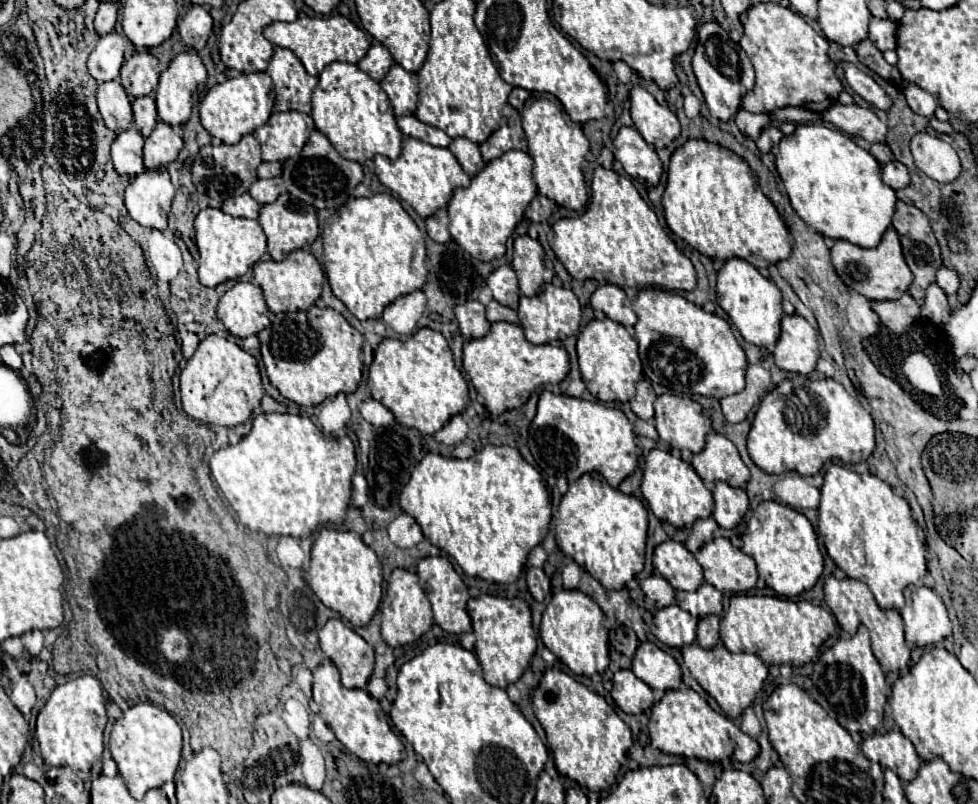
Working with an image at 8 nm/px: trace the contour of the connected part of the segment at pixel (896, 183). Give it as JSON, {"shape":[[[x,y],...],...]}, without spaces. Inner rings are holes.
{"shape":[[[890,161],[888,165],[884,165],[882,169],[882,179],[886,185],[890,185],[892,189],[904,189],[908,187],[910,183],[910,177],[908,177],[908,169],[898,163],[898,161]]]}

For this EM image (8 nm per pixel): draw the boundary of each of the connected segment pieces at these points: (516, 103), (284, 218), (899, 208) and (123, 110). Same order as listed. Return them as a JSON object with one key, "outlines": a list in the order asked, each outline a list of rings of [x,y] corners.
{"outlines":[[[[514,87],[512,89],[512,93],[508,95],[508,103],[514,107],[514,109],[522,109],[522,105],[524,105],[524,101],[530,97],[530,93],[526,91],[526,89],[522,89],[522,87]]],[[[282,193],[274,203],[262,205],[258,223],[262,225],[262,229],[268,237],[268,253],[272,255],[274,261],[282,261],[294,249],[302,249],[306,245],[312,245],[314,239],[320,235],[316,209],[310,203],[304,203],[296,197],[292,197],[290,193]]],[[[898,201],[896,205],[896,213],[892,217],[892,227],[898,231],[900,235],[900,243],[902,243],[902,253],[906,257],[906,263],[910,267],[910,271],[914,273],[914,283],[910,285],[908,293],[918,301],[922,303],[924,297],[926,297],[926,289],[928,285],[932,285],[936,281],[936,271],[942,267],[942,257],[940,257],[940,247],[938,247],[938,241],[930,229],[930,221],[928,217],[916,209],[914,205],[908,205],[904,201]]],[[[108,81],[98,85],[98,109],[104,119],[104,125],[114,131],[126,131],[132,127],[132,103],[126,97],[126,91],[118,81]]]]}

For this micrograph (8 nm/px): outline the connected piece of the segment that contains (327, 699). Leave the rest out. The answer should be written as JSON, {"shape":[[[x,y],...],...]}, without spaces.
{"shape":[[[324,661],[314,669],[314,701],[320,707],[320,715],[334,731],[336,739],[354,755],[366,763],[400,763],[404,759],[404,745],[392,731],[388,715],[382,711],[380,703],[364,689],[346,689],[340,683],[340,673],[332,661]]]}

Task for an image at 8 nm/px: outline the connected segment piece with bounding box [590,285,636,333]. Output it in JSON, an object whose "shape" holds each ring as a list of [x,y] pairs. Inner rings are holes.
{"shape":[[[618,285],[598,287],[590,299],[590,305],[594,311],[604,311],[606,317],[624,325],[632,333],[632,327],[636,323],[636,313],[632,311],[632,303],[622,287]]]}

